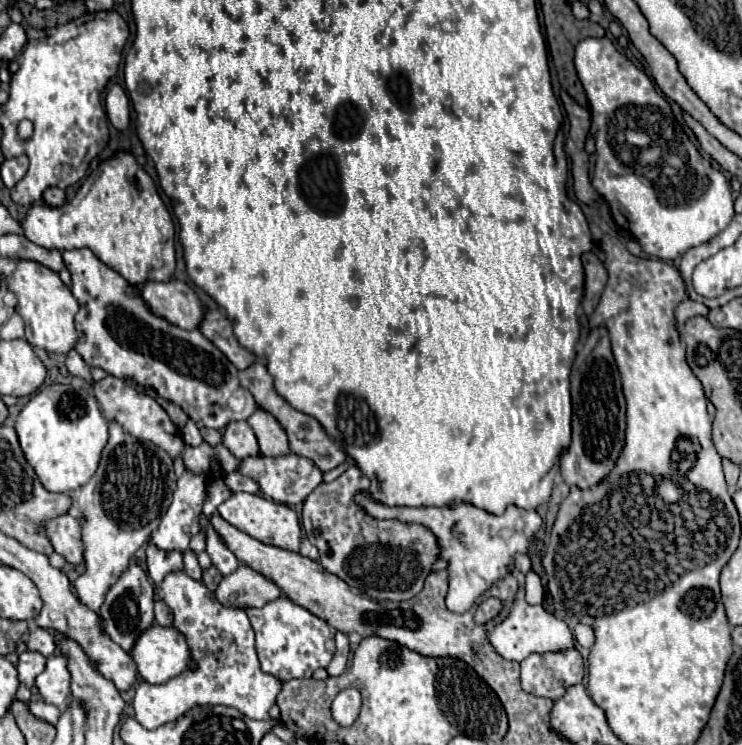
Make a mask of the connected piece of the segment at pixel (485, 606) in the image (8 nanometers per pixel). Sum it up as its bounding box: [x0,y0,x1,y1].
[475,597,501,623]

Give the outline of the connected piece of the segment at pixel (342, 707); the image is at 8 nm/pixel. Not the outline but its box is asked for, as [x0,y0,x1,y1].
[333,687,361,727]

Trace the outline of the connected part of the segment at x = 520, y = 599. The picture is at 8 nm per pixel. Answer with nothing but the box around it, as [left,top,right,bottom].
[487,585,575,661]

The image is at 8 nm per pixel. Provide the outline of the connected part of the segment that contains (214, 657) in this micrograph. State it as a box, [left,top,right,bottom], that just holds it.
[133,569,281,729]

